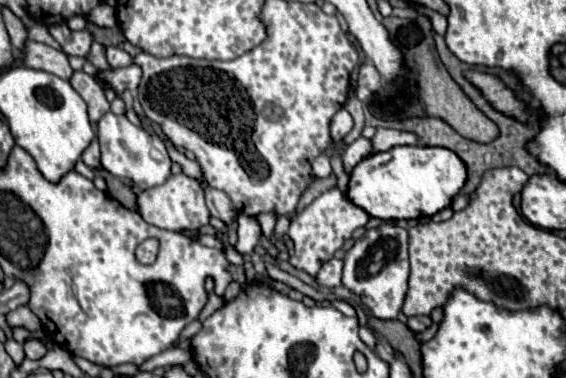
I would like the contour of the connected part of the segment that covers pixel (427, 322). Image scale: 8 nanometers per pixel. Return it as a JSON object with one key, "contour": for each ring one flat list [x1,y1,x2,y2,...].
{"contour":[[413,316,413,318,409,318,409,322,407,322,407,326,409,326,411,330,415,330,415,332,425,332,431,324,433,324,433,322,431,322,431,316]]}

